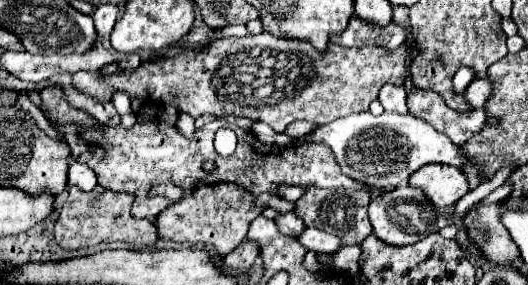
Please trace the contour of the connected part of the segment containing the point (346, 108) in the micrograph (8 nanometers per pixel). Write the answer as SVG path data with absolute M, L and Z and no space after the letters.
M267 30L261 34L247 34L243 38L225 38L217 40L205 52L181 52L177 56L161 58L157 62L145 62L137 70L127 70L109 78L101 78L99 72L75 72L73 82L83 92L91 92L91 96L105 96L111 100L111 94L117 88L123 88L129 96L137 96L143 102L159 102L167 106L175 106L179 112L187 112L193 118L201 114L213 116L245 116L249 120L261 120L269 124L275 132L285 132L287 124L295 120L309 120L317 124L329 124L337 118L349 116L351 112L369 110L369 104L379 96L381 86L387 82L401 86L409 76L409 54L415 48L401 44L395 50L387 50L381 46L361 46L347 48L329 42L325 52L313 48L307 40L291 40L283 36L273 36Z

